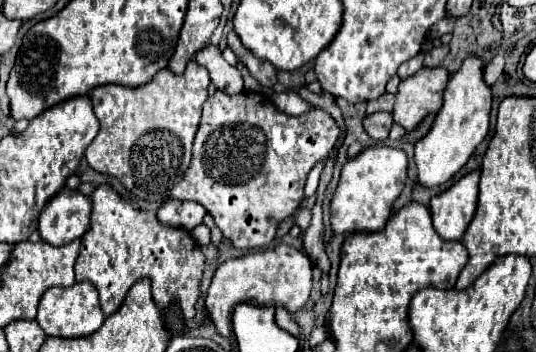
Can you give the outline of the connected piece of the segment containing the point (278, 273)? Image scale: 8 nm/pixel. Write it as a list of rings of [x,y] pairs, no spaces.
[[[279,244],[275,248],[245,254],[223,262],[213,276],[213,282],[205,296],[205,308],[221,336],[231,336],[231,314],[237,304],[255,304],[255,306],[283,306],[291,314],[301,310],[311,294],[313,286],[313,266],[307,254],[301,250]]]

